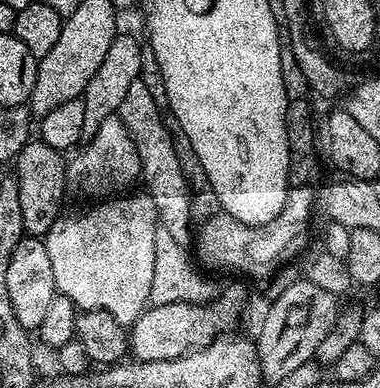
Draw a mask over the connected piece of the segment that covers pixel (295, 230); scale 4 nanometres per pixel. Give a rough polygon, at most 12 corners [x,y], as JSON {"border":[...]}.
{"border":[[290,187],[266,224],[218,211],[196,229],[196,259],[272,277],[309,244],[313,190]]}

